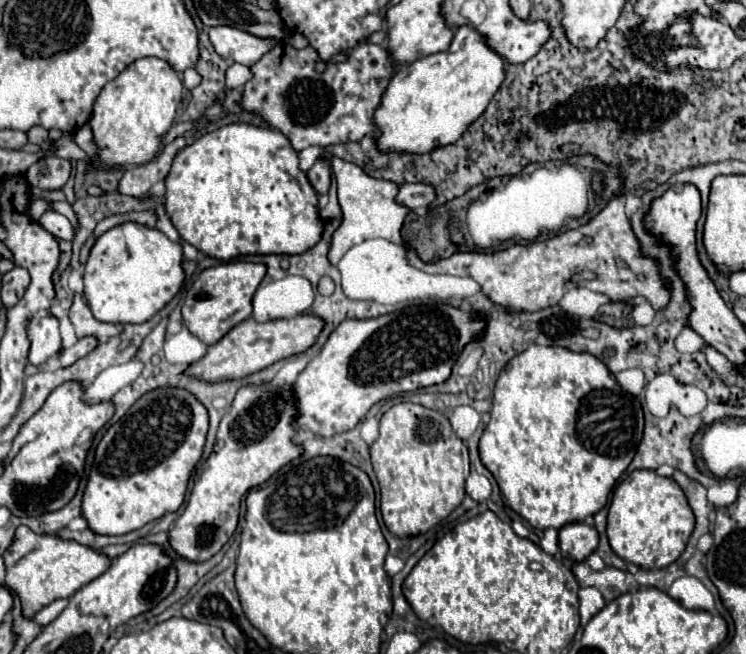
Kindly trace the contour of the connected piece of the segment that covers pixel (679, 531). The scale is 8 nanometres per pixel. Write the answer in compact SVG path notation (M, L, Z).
M655 470L631 472L615 490L607 514L607 536L613 552L625 562L641 568L665 568L675 562L687 546L695 516L673 478L663 478Z

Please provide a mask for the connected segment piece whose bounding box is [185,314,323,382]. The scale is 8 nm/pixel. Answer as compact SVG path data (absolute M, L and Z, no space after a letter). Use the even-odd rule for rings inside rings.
M299 314L295 318L285 318L285 320L269 320L263 324L255 322L253 318L247 318L235 328L231 328L217 344L209 346L207 354L201 360L193 362L185 370L185 374L193 378L201 378L205 382L245 378L249 374L255 374L271 366L277 360L305 352L317 340L321 328L323 328L323 320L309 314Z

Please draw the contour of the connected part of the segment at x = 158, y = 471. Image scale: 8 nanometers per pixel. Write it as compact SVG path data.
M157 388L141 396L129 412L115 422L95 448L95 460L89 472L89 480L83 492L81 514L95 534L119 536L133 532L147 522L161 518L167 512L177 512L183 504L191 470L201 458L209 416L205 406L187 390L181 388Z

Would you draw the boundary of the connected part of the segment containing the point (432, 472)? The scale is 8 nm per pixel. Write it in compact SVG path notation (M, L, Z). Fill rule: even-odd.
M411 402L391 406L379 420L379 432L379 438L371 444L371 462L379 480L379 488L383 488L381 518L389 532L397 534L399 538L423 534L447 518L463 500L465 480L469 476L467 446L461 438L453 436L453 428L449 428L445 414Z

